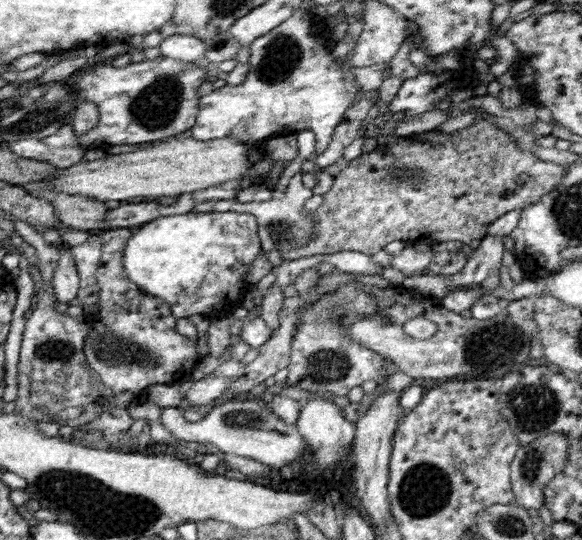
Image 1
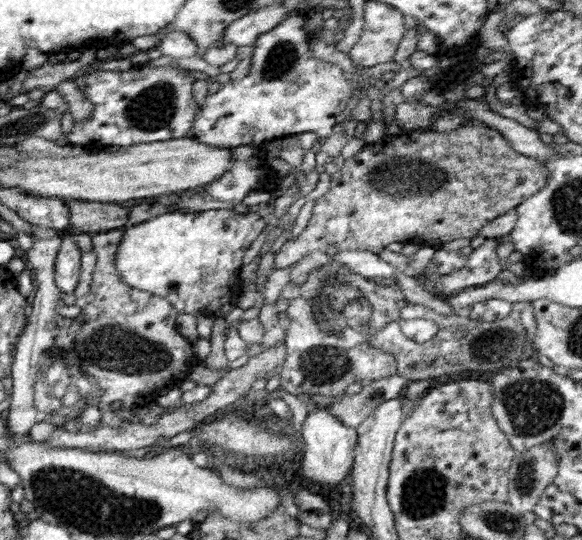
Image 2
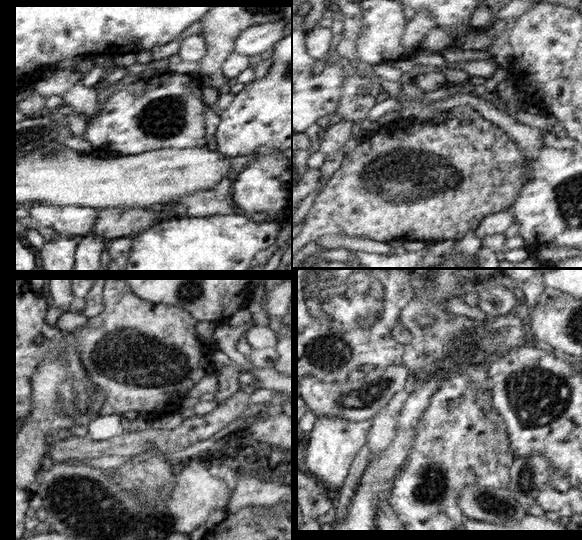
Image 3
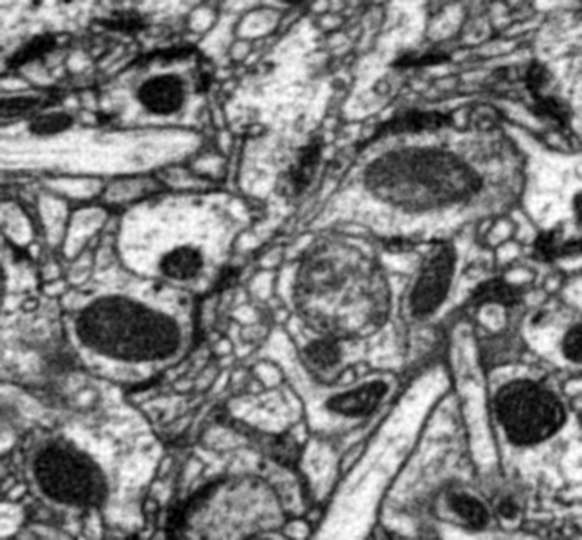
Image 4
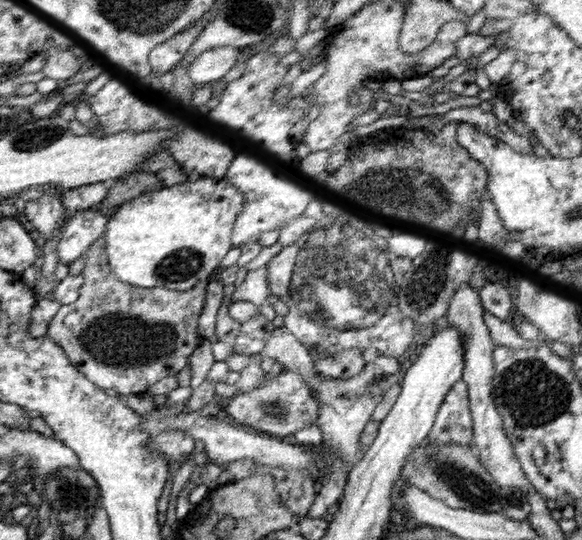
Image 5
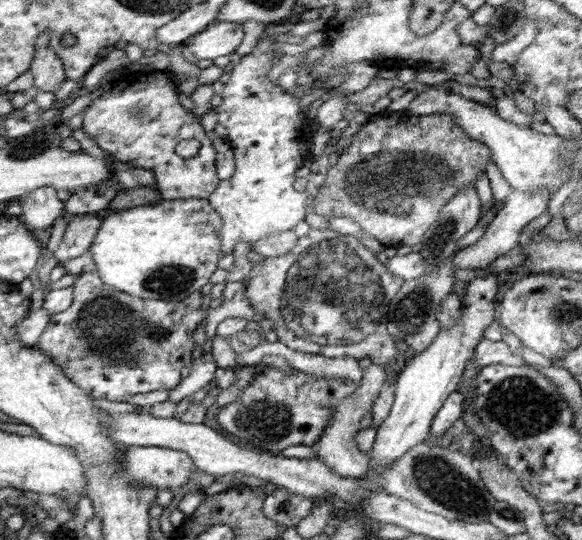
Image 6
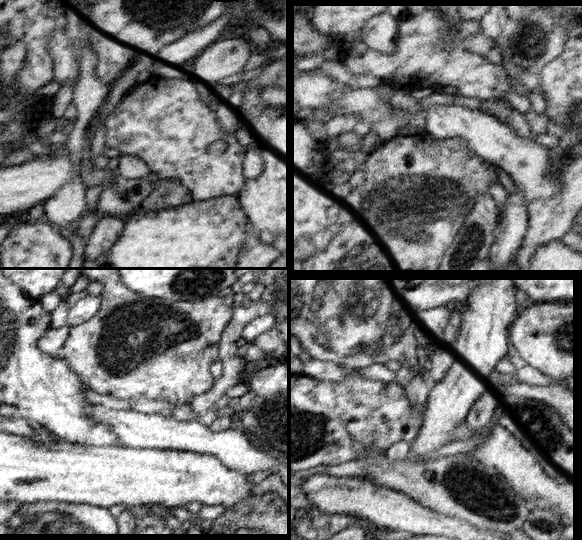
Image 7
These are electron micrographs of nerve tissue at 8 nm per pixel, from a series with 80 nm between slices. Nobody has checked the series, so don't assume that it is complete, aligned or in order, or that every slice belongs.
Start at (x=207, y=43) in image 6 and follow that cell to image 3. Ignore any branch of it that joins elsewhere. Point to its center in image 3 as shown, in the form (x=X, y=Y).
(x=261, y=39)

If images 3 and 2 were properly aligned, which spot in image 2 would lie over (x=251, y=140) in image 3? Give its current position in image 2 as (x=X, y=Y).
(x=235, y=133)

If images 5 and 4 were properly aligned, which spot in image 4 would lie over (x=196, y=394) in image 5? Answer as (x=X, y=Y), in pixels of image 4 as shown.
(x=191, y=389)

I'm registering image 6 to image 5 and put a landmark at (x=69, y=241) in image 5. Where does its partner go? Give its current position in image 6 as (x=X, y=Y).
(x=65, y=249)

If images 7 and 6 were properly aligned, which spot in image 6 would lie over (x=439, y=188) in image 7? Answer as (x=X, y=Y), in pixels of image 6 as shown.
(x=420, y=163)

